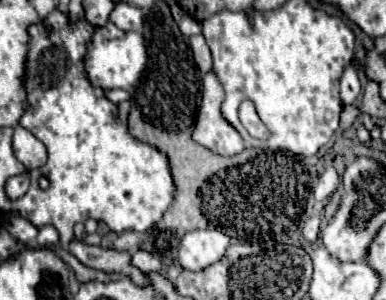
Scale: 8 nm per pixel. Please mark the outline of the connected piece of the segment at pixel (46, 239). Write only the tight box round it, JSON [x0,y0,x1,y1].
[36,226,58,246]

